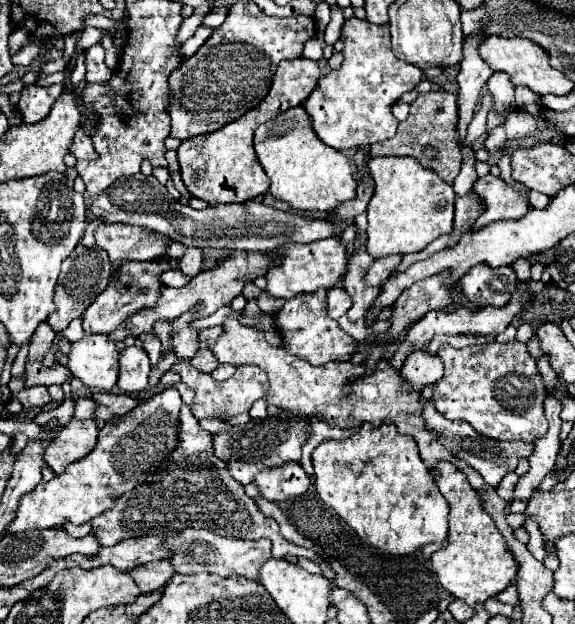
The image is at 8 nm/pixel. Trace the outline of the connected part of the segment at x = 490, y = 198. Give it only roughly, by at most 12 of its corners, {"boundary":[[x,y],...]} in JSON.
{"boundary":[[493,174],[473,190],[487,206],[473,230],[519,220],[531,208],[519,190]]}

